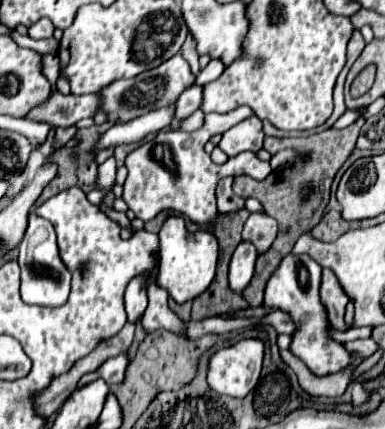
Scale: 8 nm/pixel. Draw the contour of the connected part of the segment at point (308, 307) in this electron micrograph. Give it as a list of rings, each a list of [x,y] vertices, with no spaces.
[[[285,256],[281,266],[273,272],[265,288],[265,306],[279,308],[289,314],[295,322],[295,332],[291,340],[291,352],[305,362],[305,366],[315,376],[329,376],[345,370],[357,360],[357,352],[349,352],[341,342],[335,342],[329,332],[333,330],[325,306],[321,306],[321,266],[309,256]]]

